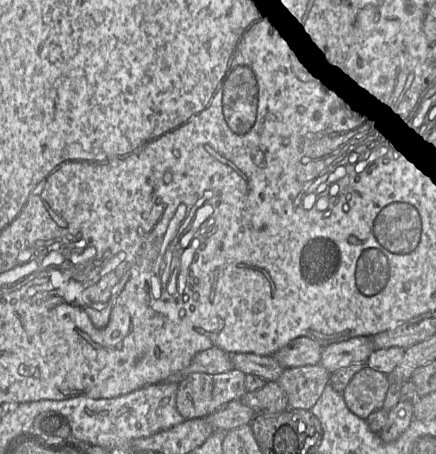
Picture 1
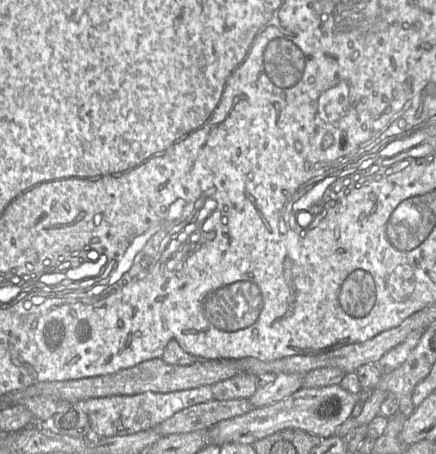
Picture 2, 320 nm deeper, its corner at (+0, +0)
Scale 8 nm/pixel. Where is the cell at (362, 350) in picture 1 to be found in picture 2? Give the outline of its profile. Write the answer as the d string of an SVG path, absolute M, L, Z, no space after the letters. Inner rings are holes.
M279 373L271 384L257 388L249 401L255 409L281 401L302 387L303 376Z

